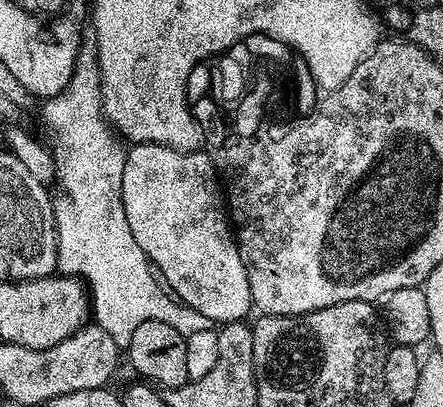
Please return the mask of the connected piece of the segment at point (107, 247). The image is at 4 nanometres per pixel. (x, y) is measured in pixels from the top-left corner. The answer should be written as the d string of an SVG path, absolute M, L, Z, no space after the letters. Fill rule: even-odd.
M83 28L78 62L68 87L64 87L64 91L60 91L55 97L45 98L41 105L42 125L50 136L48 148L54 154L56 185L62 188L62 194L53 198L54 226L58 236L57 272L67 277L77 277L84 282L89 292L93 324L104 327L104 331L108 331L108 335L116 339L119 347L129 346L136 327L149 321L168 323L168 327L176 327L176 331L180 331L184 338L196 335L196 331L211 329L212 323L208 315L200 315L200 311L189 309L167 292L144 251L140 251L140 243L136 243L132 227L128 227L128 215L124 215L122 202L127 146L102 112L102 76L98 66L98 44L94 28Z

